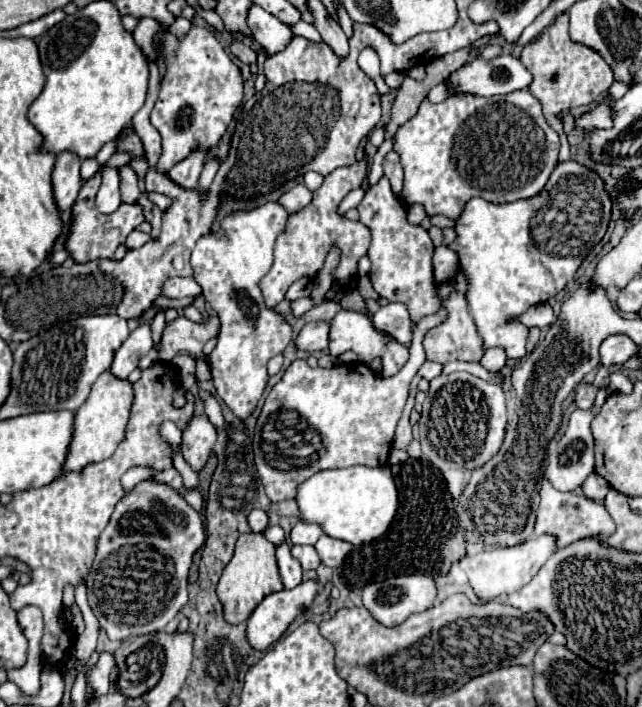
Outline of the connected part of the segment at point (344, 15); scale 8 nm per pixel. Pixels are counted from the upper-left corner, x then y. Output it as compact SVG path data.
M340 2L339 5L337 5L337 13L339 15L339 25L341 26L347 37L350 38L353 34L353 21Z

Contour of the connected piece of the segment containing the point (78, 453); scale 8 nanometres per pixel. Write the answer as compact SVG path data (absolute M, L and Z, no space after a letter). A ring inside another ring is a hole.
M111 371L101 373L99 379L93 383L91 395L75 413L73 441L63 469L79 471L87 463L95 463L113 455L113 451L125 437L125 423L129 421L131 405L133 405L133 385L127 379L117 379Z

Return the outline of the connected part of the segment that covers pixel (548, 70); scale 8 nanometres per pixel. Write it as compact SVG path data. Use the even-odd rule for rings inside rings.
M561 13L553 25L549 25L541 37L537 37L533 43L523 47L521 53L521 63L531 71L533 83L529 85L529 91L539 99L543 105L545 119L549 125L561 135L561 153L559 161L569 159L569 143L563 133L563 125L557 119L561 111L569 111L573 107L583 107L589 105L601 97L607 95L611 83L613 83L613 69L593 51L591 47L585 47L583 43L573 43L569 39L569 15Z

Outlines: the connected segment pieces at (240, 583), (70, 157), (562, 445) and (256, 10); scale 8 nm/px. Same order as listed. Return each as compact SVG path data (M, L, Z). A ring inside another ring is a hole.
M263 533L241 535L235 545L235 555L225 567L219 579L219 585L217 585L217 595L223 603L225 619L231 625L247 621L249 615L255 611L255 607L263 601L263 597L267 597L269 593L281 591L281 589L283 589L283 583L281 583L277 559L275 559L275 545L267 541Z
M63 151L61 155L57 155L57 163L53 169L53 193L61 211L71 207L79 195L79 189L83 185L79 169L81 159L77 159L73 151Z
M599 389L597 393L597 401L589 411L573 411L571 419L569 419L569 427L563 433L563 437L559 439L557 447L549 453L549 465L545 469L545 479L549 479L549 483L559 489L559 491L573 491L577 487L581 487L581 483L587 479L587 475L591 475L595 471L595 461L593 461L593 433L591 433L591 421L595 417L595 413L599 411L599 407L605 403L605 399L609 397L607 389Z
M257 5L249 9L249 27L253 31L253 39L265 49L267 55L283 51L289 45L289 39L295 37L289 25L281 23L277 17L269 15Z

